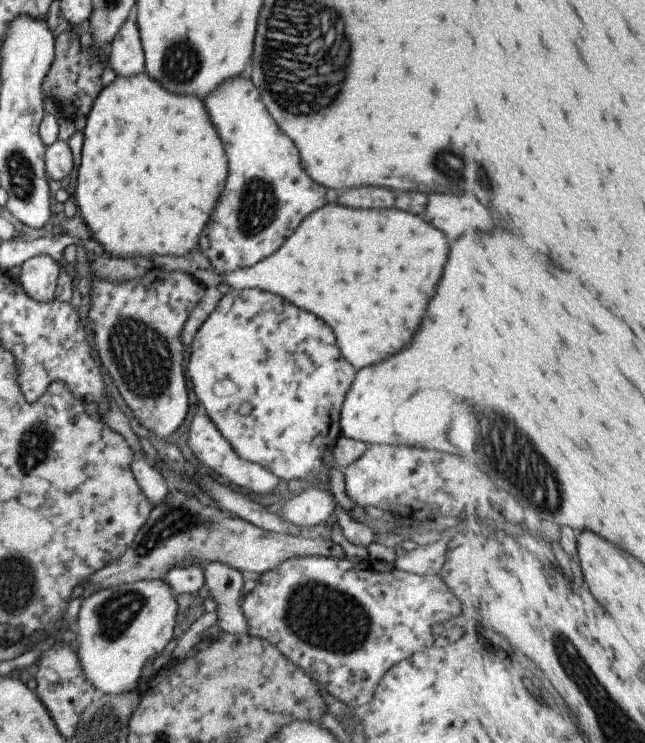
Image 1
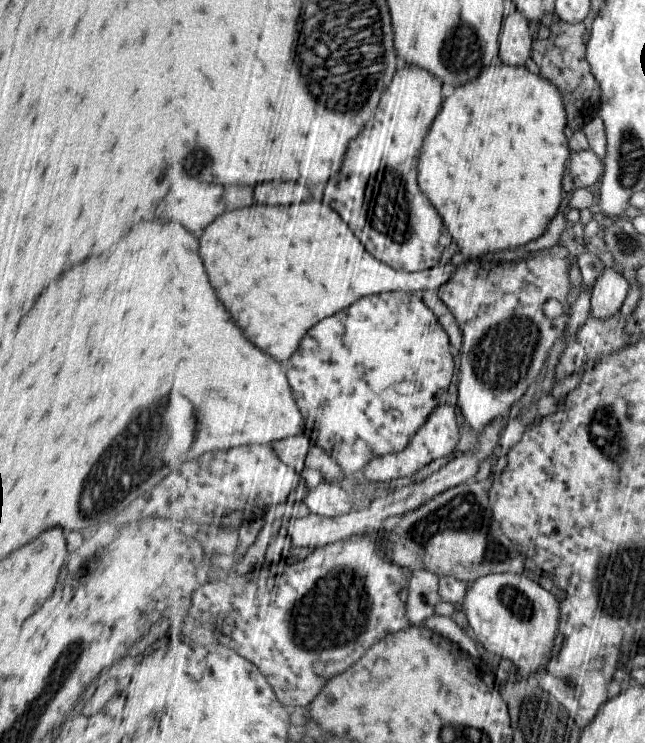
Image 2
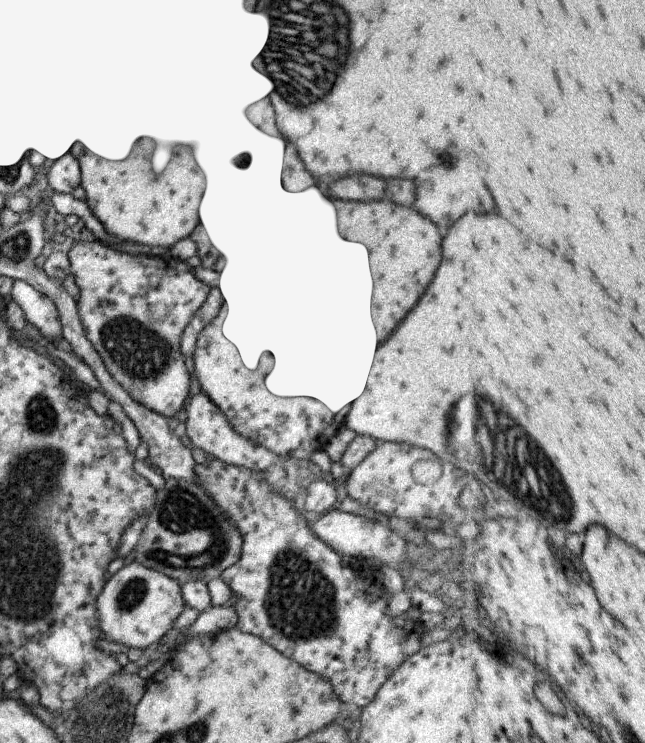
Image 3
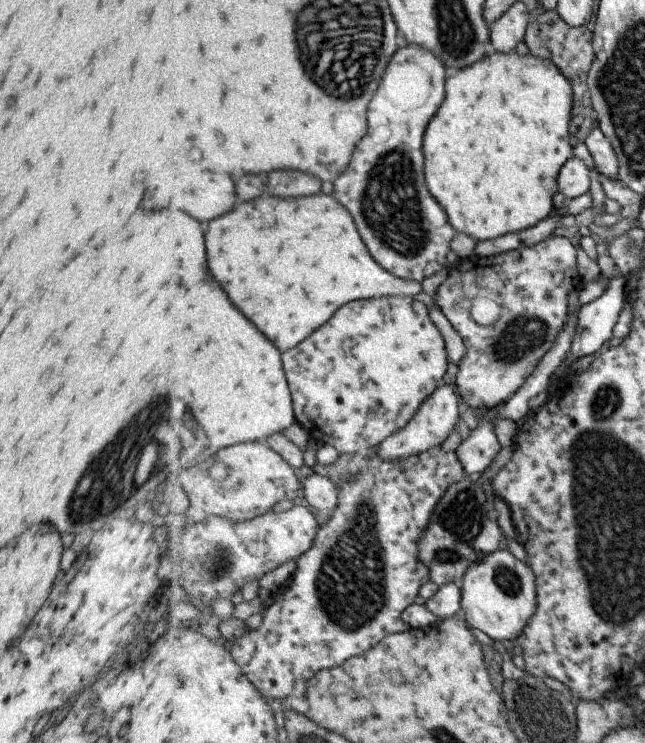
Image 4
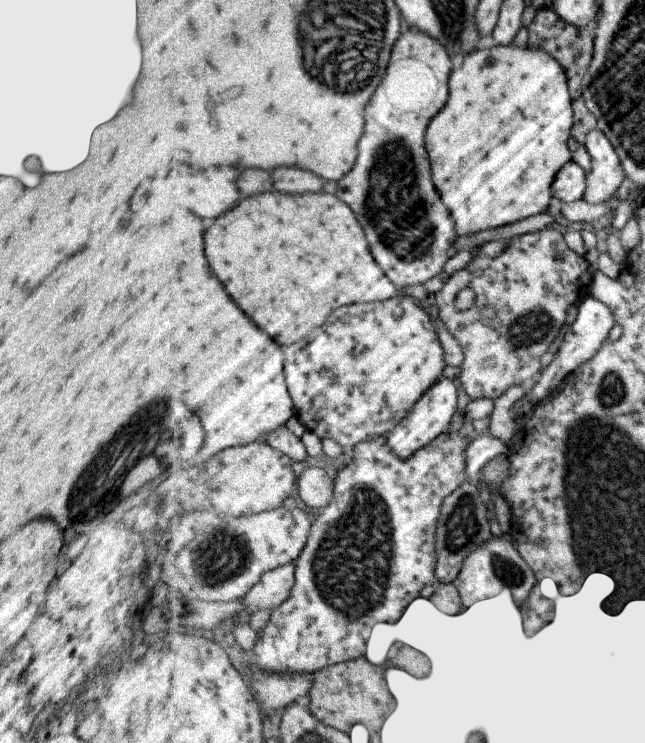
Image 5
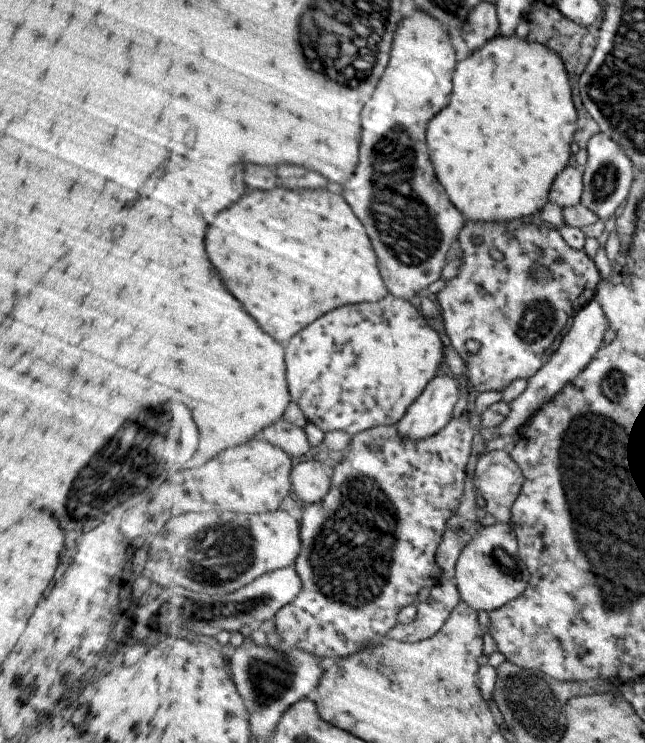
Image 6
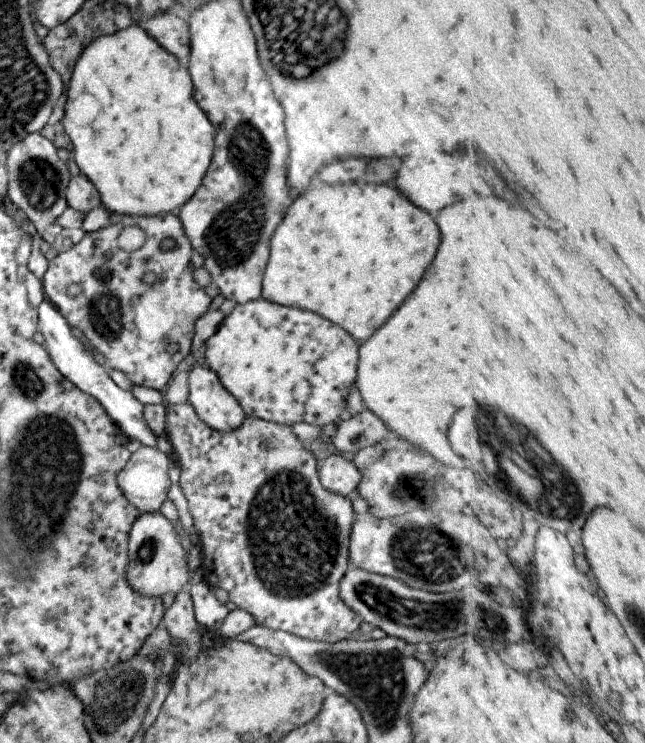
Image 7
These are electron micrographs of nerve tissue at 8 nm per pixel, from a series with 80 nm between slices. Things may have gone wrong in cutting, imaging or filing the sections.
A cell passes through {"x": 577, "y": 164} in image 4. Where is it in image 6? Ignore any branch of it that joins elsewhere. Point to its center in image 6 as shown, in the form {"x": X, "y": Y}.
{"x": 568, "y": 186}

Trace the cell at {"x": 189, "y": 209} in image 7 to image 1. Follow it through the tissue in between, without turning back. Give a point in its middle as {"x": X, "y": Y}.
{"x": 267, "y": 195}

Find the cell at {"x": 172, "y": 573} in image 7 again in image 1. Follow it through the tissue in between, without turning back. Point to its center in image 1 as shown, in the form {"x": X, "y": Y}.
{"x": 120, "y": 628}

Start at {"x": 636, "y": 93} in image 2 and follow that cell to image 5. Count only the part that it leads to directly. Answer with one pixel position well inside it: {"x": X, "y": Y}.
{"x": 631, "y": 70}

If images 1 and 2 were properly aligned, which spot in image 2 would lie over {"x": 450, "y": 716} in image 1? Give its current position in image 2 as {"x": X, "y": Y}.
{"x": 194, "y": 716}

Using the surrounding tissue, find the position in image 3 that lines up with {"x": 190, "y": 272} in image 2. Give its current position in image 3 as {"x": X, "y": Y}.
{"x": 454, "y": 272}

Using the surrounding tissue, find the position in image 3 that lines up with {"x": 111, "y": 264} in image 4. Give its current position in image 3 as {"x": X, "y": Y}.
{"x": 533, "y": 264}

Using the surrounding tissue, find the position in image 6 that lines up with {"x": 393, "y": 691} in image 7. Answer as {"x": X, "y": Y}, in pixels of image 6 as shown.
{"x": 251, "y": 691}

